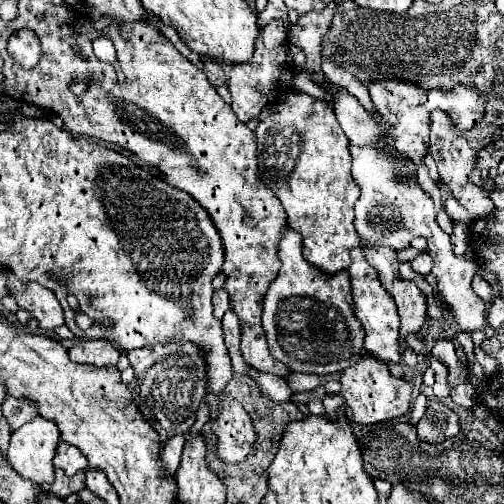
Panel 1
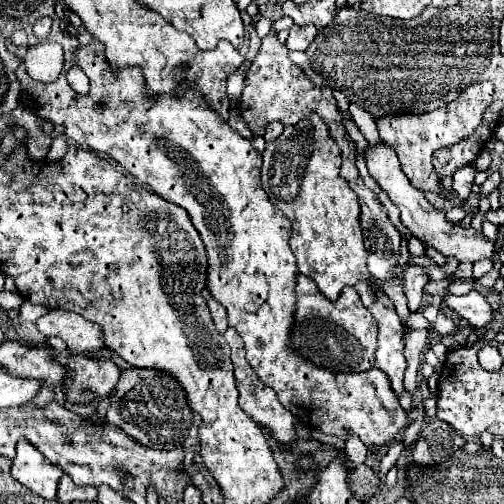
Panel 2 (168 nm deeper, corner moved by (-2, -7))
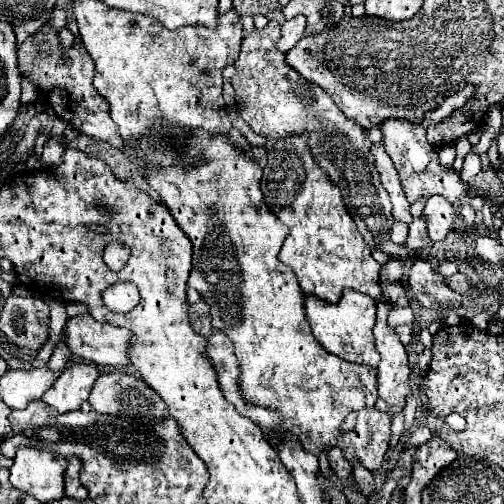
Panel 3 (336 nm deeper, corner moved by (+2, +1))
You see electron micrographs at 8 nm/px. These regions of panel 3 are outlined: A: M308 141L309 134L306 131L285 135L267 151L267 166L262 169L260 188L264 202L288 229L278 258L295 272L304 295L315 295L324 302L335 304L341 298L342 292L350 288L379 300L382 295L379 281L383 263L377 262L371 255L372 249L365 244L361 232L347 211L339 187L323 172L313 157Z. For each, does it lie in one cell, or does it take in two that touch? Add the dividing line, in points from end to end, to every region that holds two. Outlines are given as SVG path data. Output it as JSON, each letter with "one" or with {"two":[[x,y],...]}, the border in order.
{"A":"one"}

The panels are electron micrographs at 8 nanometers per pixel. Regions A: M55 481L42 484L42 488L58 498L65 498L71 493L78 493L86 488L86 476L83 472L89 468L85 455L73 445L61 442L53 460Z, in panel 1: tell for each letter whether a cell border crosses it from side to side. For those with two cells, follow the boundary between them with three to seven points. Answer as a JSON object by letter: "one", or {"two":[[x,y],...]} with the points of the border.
{"A":{"two":[[56,468],[60,468],[69,476],[79,470],[82,471]]}}

